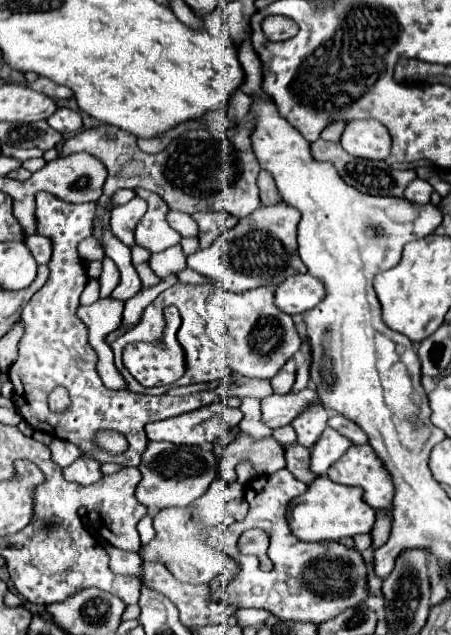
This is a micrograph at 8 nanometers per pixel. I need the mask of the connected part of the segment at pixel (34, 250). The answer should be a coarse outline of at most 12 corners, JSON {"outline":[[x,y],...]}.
{"outline":[[27,236],[27,248],[37,264],[51,258],[51,242]]}

